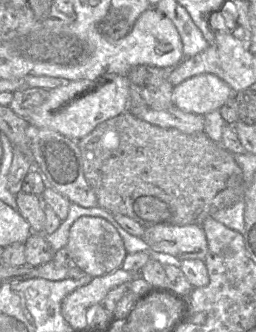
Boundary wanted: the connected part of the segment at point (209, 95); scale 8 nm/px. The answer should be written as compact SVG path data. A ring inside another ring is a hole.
M205 73L174 86L172 102L184 112L206 115L220 109L233 96L234 91L223 80Z

